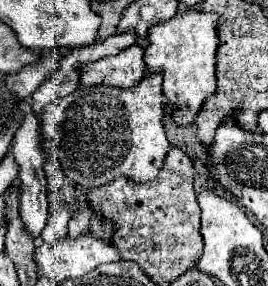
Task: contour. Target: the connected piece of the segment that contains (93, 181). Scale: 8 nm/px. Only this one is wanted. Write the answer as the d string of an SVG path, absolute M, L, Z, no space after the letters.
M150 72L132 88L114 88L114 86L78 86L72 94L52 102L46 110L46 150L50 160L60 162L66 178L82 188L90 190L102 184L112 182L118 176L128 176L134 182L154 180L160 172L160 166L166 158L170 142L164 130L164 94L162 94L162 74Z

